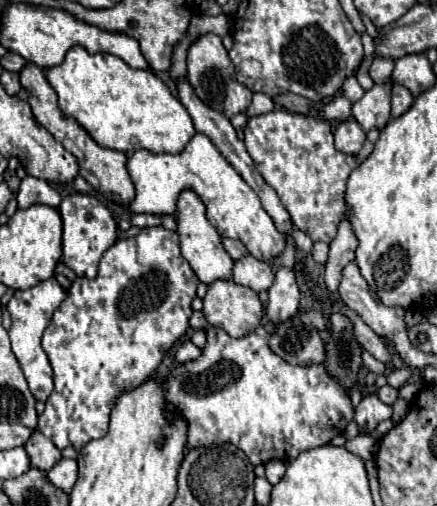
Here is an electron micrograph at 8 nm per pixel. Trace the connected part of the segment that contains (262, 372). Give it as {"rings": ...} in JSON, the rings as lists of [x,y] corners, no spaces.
{"rings":[[[208,326],[206,328],[206,336],[208,336],[208,342],[206,342],[206,348],[202,350],[202,356],[194,362],[188,362],[188,364],[182,364],[178,368],[172,370],[172,374],[166,378],[166,402],[168,402],[168,414],[170,410],[180,410],[180,414],[186,418],[188,422],[188,450],[190,448],[196,448],[196,446],[212,446],[212,444],[220,444],[220,442],[232,442],[234,446],[238,446],[246,456],[248,460],[256,466],[256,464],[266,464],[270,460],[282,460],[282,462],[292,462],[296,460],[304,450],[310,450],[310,448],[316,448],[316,446],[324,446],[328,444],[336,434],[344,434],[348,422],[354,420],[354,406],[352,406],[352,400],[350,400],[350,390],[344,390],[340,380],[336,376],[332,376],[328,370],[326,370],[326,364],[314,364],[314,366],[292,366],[288,362],[284,362],[282,358],[276,358],[276,354],[272,354],[272,350],[268,350],[268,330],[264,326],[256,328],[252,334],[244,336],[244,338],[230,338],[224,330],[220,328],[212,328]]]}

